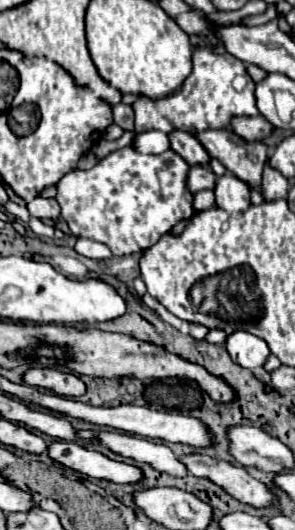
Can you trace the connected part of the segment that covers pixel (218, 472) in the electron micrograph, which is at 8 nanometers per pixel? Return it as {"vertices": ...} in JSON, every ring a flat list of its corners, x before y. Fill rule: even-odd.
{"vertices":[[184,455,180,461,188,467,188,471,196,477,206,477,226,489,240,503,248,503,258,509,274,509,276,497,274,493,258,479,254,479,244,467,236,467,228,461,212,459,206,455]]}

